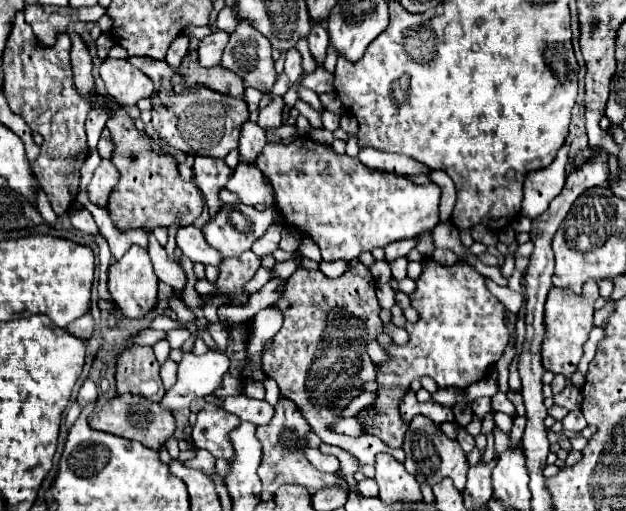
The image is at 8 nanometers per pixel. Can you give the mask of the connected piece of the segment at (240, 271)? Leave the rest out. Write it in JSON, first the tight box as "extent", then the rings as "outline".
{"extent":[213,252,261,306],"outline":[[[243,252],[243,256],[237,258],[223,258],[223,264],[219,264],[219,278],[213,282],[217,288],[217,294],[225,294],[231,298],[229,304],[239,306],[249,300],[245,294],[245,284],[255,276],[257,268],[261,266],[259,256],[255,252]]]}

